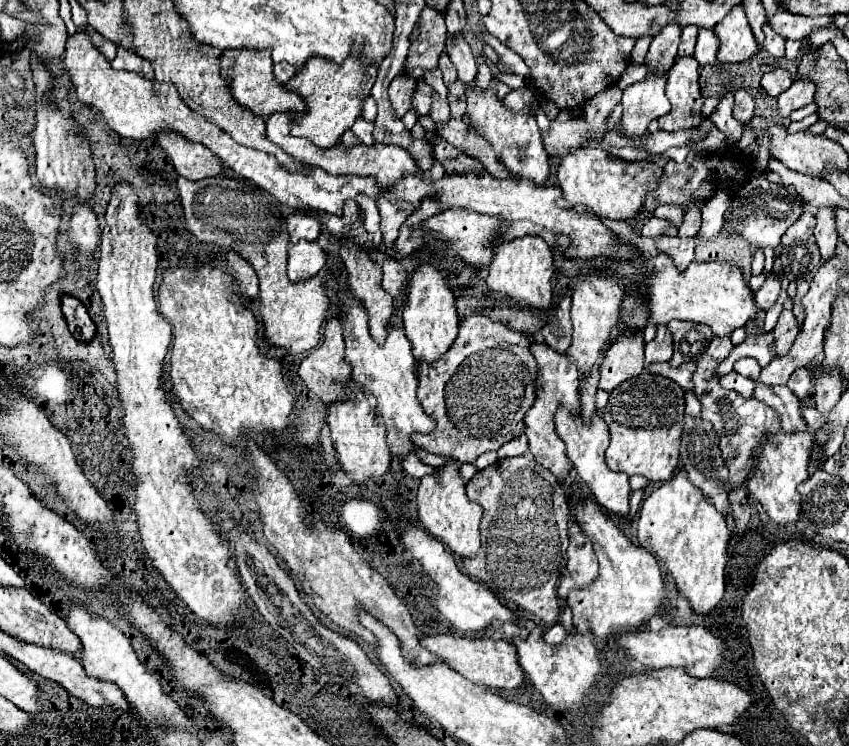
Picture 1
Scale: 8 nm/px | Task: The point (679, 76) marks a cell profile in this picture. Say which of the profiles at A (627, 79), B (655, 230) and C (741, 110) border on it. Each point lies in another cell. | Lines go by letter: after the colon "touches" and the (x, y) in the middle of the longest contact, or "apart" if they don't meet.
A: apart
B: apart
C: apart

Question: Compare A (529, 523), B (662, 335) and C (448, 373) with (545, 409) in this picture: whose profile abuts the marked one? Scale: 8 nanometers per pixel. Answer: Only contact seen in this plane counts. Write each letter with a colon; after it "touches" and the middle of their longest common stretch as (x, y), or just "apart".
A: touches (544, 466)
B: apart
C: touches (535, 384)

